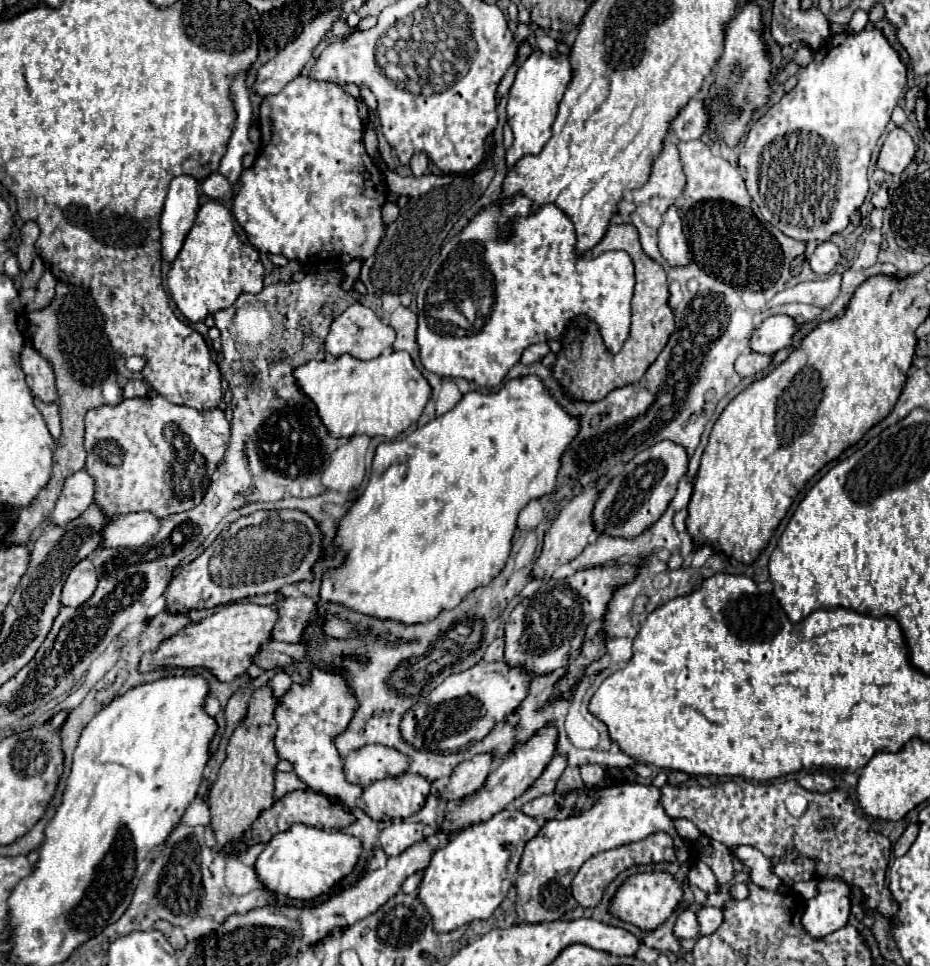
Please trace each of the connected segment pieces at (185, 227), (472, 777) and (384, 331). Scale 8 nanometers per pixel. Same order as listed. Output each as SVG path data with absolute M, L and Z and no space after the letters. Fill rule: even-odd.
M180 174L170 182L166 204L160 218L162 256L166 262L172 262L178 256L184 238L196 220L196 212L200 206L198 186L200 182L188 174Z
M484 752L484 754L476 754L474 758L462 762L456 772L450 778L450 784L444 790L438 790L438 796L444 798L446 802L452 800L464 800L468 796L472 796L474 792L478 792L490 772L490 764L494 760L492 752Z
M352 304L342 316L338 316L332 322L332 328L326 336L326 352L332 354L334 358L340 358L342 354L350 354L354 358L360 360L372 360L376 356L380 356L384 350L388 350L396 340L396 330L388 324L384 324L374 310L370 310L364 304Z

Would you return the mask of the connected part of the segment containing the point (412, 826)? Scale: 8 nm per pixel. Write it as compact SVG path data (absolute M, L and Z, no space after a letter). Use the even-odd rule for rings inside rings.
M394 822L380 832L382 850L388 856L402 854L408 846L424 838L424 824L416 822Z

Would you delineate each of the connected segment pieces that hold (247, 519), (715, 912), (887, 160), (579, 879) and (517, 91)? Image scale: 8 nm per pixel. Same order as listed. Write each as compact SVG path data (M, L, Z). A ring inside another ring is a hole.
M260 510L238 518L226 530L226 538L218 536L196 560L176 568L164 594L168 600L166 610L190 612L212 608L256 594L278 592L286 584L312 582L312 568L320 556L322 538L318 524L302 510Z
M702 906L698 912L698 924L700 924L700 934L712 934L722 920L722 910L714 906Z
M894 128L882 144L876 168L888 174L902 174L904 168L912 162L912 158L914 158L914 142L910 134L902 128Z
M656 832L640 842L632 842L632 844L624 844L620 848L602 852L592 856L582 868L580 872L574 876L572 882L572 896L576 898L576 902L584 908L596 908L606 892L606 888L610 886L610 882L624 870L632 868L632 866L642 866L642 864L662 864L662 862L674 862L676 854L674 854L674 846L672 846L672 838L668 838L668 834L664 832Z
M558 42L556 46L558 56L548 56L538 50L538 54L532 52L528 60L518 68L516 80L510 88L506 112L508 112L508 124L514 132L514 146L506 152L506 162L512 166L516 160L520 160L526 154L538 154L544 144L552 136L552 122L558 112L558 104L572 80L572 66L570 66L570 46L566 42Z

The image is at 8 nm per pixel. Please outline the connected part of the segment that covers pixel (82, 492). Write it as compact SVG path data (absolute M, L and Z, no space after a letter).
M80 470L66 478L64 490L58 498L58 504L50 516L50 520L58 526L64 526L68 520L74 520L88 508L94 500L94 480L86 470Z

